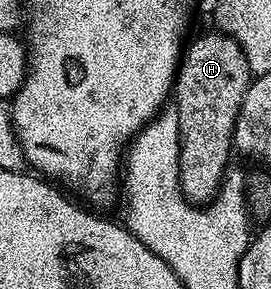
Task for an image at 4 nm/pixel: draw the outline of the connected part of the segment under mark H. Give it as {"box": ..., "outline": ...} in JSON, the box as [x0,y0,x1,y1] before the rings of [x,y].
{"box":[173,32,253,203],"outline":[[[210,32],[186,46],[173,86],[173,112],[179,116],[179,185],[192,203],[212,201],[227,176],[235,120],[253,80],[245,51],[235,38]]]}

